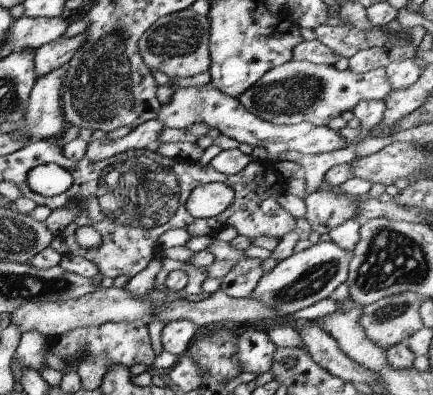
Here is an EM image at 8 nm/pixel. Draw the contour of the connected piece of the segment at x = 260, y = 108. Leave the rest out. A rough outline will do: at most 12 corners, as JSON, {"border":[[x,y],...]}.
{"border":[[289,60],[237,100],[274,125],[326,125],[391,90],[355,74]]}

